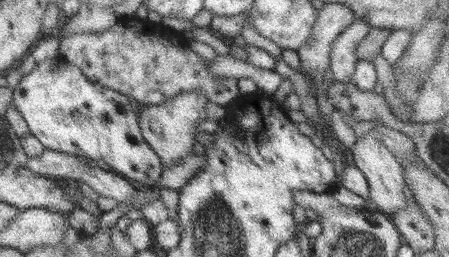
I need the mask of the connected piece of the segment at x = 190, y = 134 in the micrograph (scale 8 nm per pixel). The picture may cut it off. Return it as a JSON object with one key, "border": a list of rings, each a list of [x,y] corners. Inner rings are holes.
{"border":[[[181,92],[158,106],[142,106],[138,112],[138,124],[144,140],[160,157],[163,168],[170,168],[177,160],[188,155],[198,154],[200,145],[196,139],[199,133],[196,127],[200,121],[206,121],[206,105],[208,98],[191,92]]]}

